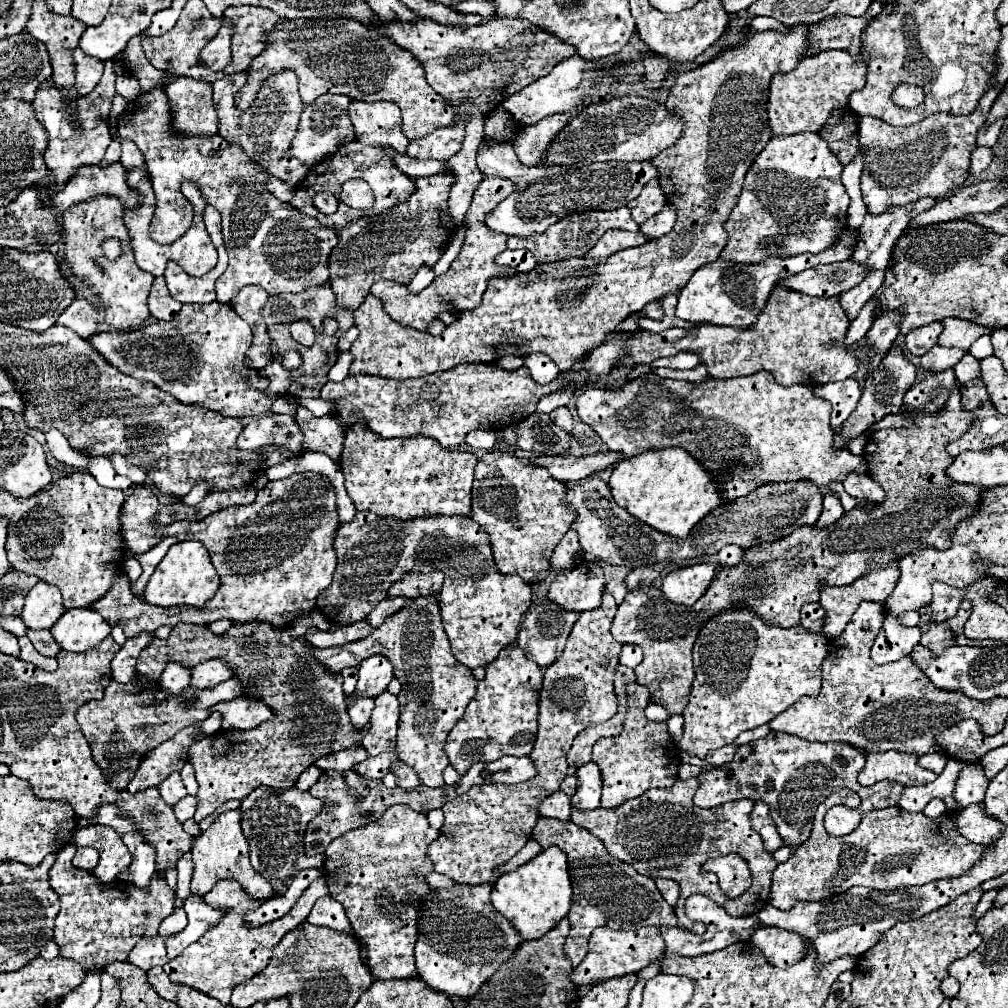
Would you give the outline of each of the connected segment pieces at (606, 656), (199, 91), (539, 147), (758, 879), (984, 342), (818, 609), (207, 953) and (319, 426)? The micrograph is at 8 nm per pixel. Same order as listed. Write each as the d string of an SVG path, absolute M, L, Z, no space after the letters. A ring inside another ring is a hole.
M603 591L601 607L579 615L563 655L545 669L539 695L539 733L531 753L539 775L519 785L477 785L443 805L445 825L439 839L429 847L429 857L437 873L451 877L455 883L493 885L499 879L495 867L505 865L531 839L531 829L539 817L539 803L557 791L567 777L565 755L573 739L579 731L611 719L617 711L613 675L619 665L621 643L617 643L609 631L615 613L615 599Z
M173 79L165 85L171 105L171 127L185 137L215 135L217 113L211 101L211 85L197 79Z
M557 113L551 117L541 119L539 123L523 129L517 139L513 141L515 153L519 157L519 161L527 167L539 165L539 159L543 159L543 147L547 147L547 143L551 143L551 139L557 135L559 129L565 127L565 123L571 119L571 115L567 113Z
M687 779L687 781L677 781L673 787L667 787L667 789L651 789L641 797L629 799L617 809L579 811L573 807L571 821L579 827L589 829L595 837L599 837L605 843L607 851L613 857L631 865L637 873L651 879L665 877L679 883L681 893L679 893L679 903L675 907L677 925L683 929L695 931L697 935L703 935L705 925L699 921L691 921L685 915L687 897L701 893L701 895L707 895L711 901L715 901L733 917L753 915L769 901L771 875L777 863L773 855L765 851L759 833L755 833L751 827L749 815L753 811L755 801L737 799L737 801L727 801L725 805L719 805L713 809L699 809L693 803L693 795L697 787L699 787L697 779ZM729 853L737 853L747 861L751 869L751 879L753 879L751 887L737 899L729 899L719 889L715 873L703 871L703 865L707 859L715 859L719 855L729 855Z
M983 335L983 339L977 339L977 341L973 343L973 357L975 357L975 359L985 359L985 357L989 357L989 355L993 355L993 351L991 351L991 341L989 341L989 335Z
M807 603L807 605L801 609L801 625L803 625L807 631L821 633L823 619L825 619L825 611L823 611L823 607L821 607L819 603Z
M319 877L307 887L307 891L299 897L295 907L283 919L277 919L275 923L267 923L263 927L255 927L253 931L247 931L247 927L243 927L241 915L259 907L259 903L251 903L251 899L247 899L247 895L243 895L243 891L239 891L239 885L231 883L231 879L221 879L221 883L217 883L203 897L209 905L227 909L223 919L219 921L219 927L209 929L199 941L191 943L179 957L175 957L163 969L173 983L197 989L197 991L221 1001L223 1005L227 1005L235 985L255 977L257 973L261 973L269 965L269 959L273 955L273 947L283 939L285 933L299 927L299 923L303 923L307 919L313 903L323 895L329 895L329 889L327 889L325 877Z
M299 407L295 421L303 433L305 451L321 451L333 461L339 459L345 441L345 429L337 417L315 417L309 409Z

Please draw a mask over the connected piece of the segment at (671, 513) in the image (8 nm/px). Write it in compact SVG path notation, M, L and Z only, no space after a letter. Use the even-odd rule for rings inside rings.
M679 447L645 451L643 455L621 461L611 473L609 489L615 503L627 509L633 517L665 535L681 539L689 537L691 529L709 511L723 503L707 471L703 471L703 467L699 467L699 463Z

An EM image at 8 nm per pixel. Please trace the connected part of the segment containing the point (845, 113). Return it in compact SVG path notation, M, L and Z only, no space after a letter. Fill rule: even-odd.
M839 107L831 113L825 127L819 131L819 135L823 135L829 149L839 157L843 167L857 157L857 149L859 149L857 147L859 123L855 123L855 117L859 115L855 115L849 107Z

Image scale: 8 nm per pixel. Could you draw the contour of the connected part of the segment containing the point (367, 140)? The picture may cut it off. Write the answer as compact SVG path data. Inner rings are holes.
M351 101L349 119L355 129L355 139L365 145L391 147L397 153L407 151L407 139L401 133L401 111L391 101L359 103Z

